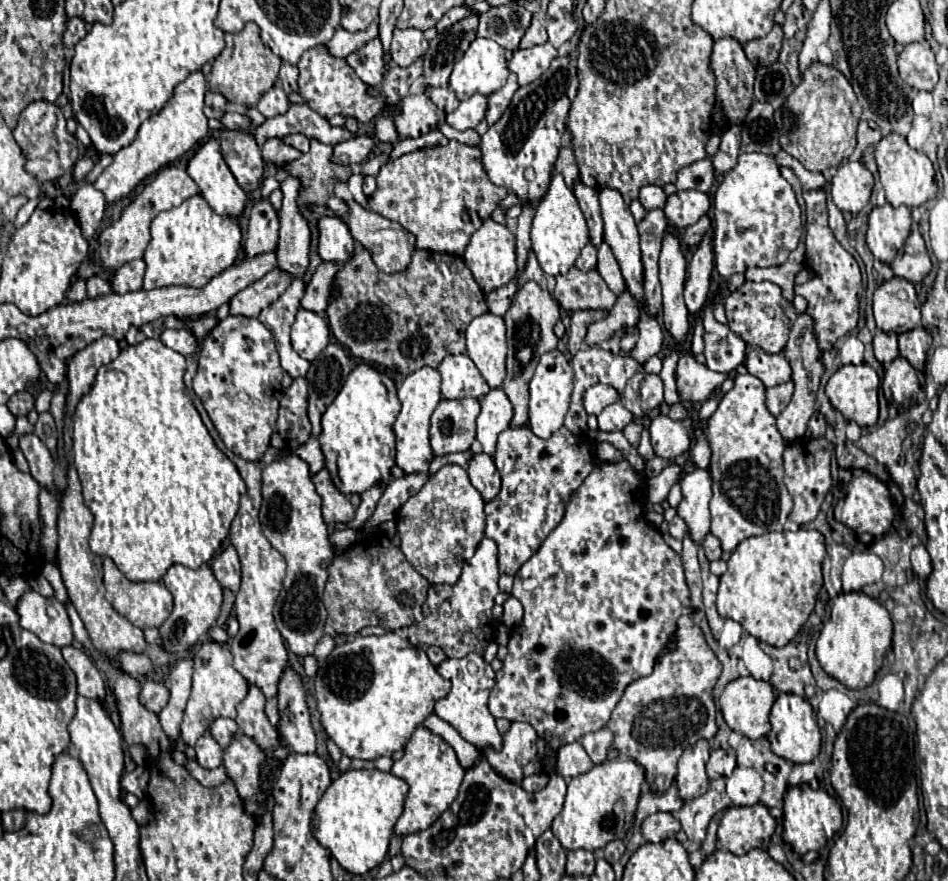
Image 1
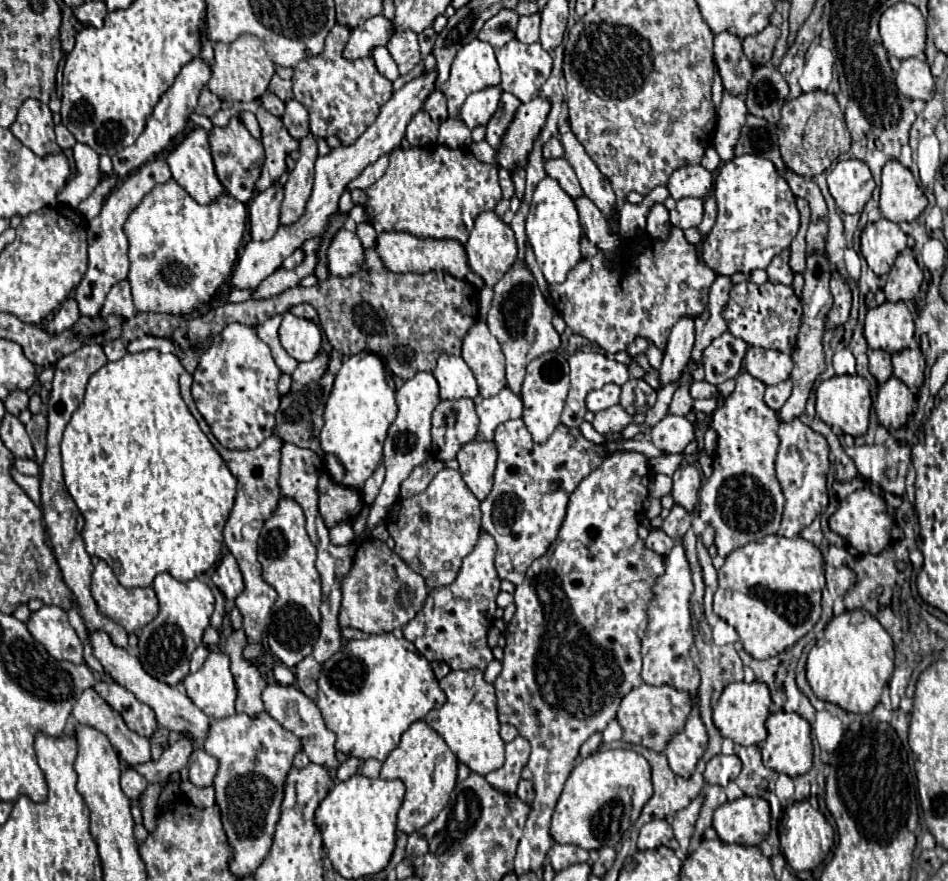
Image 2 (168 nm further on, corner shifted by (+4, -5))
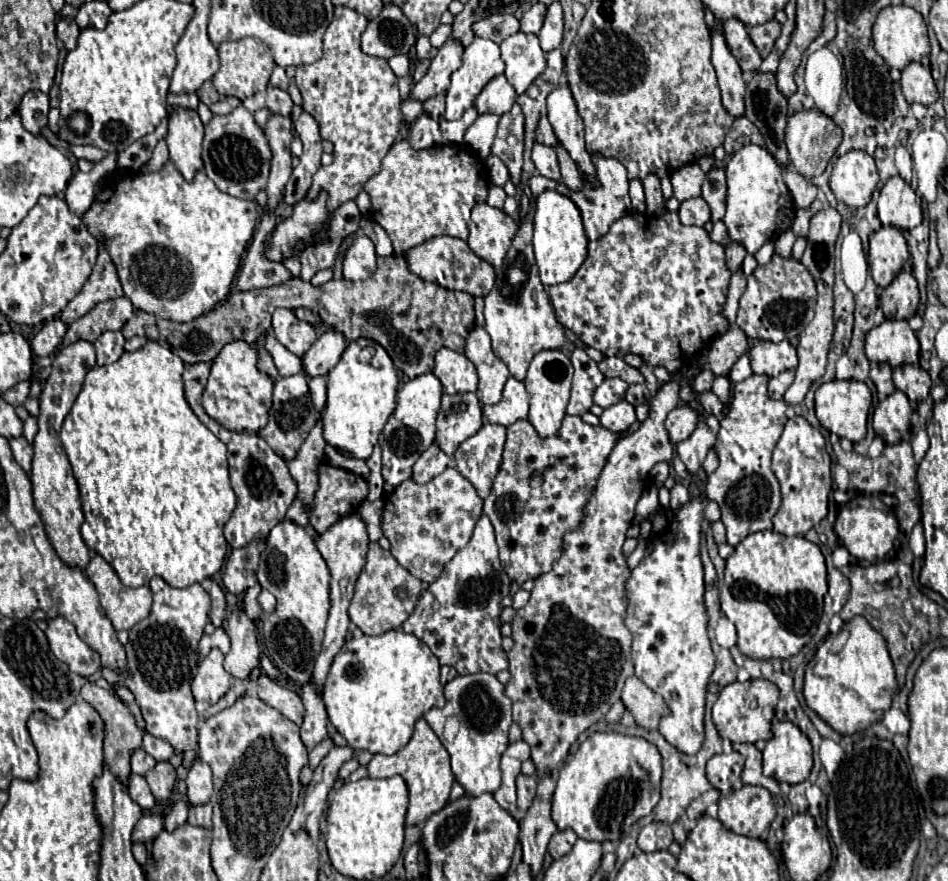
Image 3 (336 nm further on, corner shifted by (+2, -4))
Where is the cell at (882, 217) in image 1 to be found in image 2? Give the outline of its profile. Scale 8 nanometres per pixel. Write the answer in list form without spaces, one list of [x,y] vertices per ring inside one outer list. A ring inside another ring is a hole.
[[[884,217],[868,223],[862,231],[862,255],[876,275],[886,275],[896,255],[906,247],[906,233],[898,223]]]

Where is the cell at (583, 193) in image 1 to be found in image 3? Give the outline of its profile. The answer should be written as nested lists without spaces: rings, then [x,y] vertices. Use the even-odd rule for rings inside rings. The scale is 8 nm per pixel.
[[[534,144],[532,148],[532,162],[536,166],[536,170],[552,180],[560,180],[560,168],[558,168],[558,160],[556,160],[556,150],[552,146],[544,146],[544,144]]]

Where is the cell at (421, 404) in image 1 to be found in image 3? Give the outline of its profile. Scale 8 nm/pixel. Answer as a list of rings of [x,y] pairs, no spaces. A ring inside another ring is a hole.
[[[422,374],[414,380],[408,380],[396,394],[396,408],[390,414],[382,434],[380,434],[380,446],[382,446],[382,476],[384,476],[384,492],[390,494],[394,488],[398,488],[404,480],[412,476],[412,466],[418,460],[418,456],[434,442],[434,422],[440,408],[440,396],[442,396],[442,384],[434,374]]]

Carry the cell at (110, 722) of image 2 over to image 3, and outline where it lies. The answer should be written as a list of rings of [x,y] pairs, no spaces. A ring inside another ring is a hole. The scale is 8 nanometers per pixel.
[[[138,748],[138,750],[132,754],[132,772],[134,772],[134,774],[144,776],[144,774],[146,774],[148,770],[152,770],[156,764],[158,764],[158,762],[156,762],[150,754],[146,754],[142,748]]]

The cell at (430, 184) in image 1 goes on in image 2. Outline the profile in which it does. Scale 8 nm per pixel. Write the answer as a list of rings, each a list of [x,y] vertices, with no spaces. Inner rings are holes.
[[[434,145],[430,149],[394,149],[390,153],[390,165],[386,173],[366,189],[366,195],[366,217],[376,233],[404,231],[420,239],[456,239],[460,243],[466,243],[474,227],[474,219],[480,213],[492,211],[496,207],[496,203],[502,199],[502,189],[498,183],[498,169],[494,165],[478,161],[468,149]]]

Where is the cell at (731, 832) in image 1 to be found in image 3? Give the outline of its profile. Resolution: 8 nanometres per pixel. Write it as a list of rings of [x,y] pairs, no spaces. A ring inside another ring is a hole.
[[[742,786],[718,800],[718,820],[724,828],[748,838],[760,838],[774,818],[772,796],[760,786]]]

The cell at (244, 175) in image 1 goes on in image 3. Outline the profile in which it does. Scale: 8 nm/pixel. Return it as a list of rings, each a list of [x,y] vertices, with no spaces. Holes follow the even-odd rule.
[[[244,106],[234,108],[226,116],[212,116],[212,120],[206,124],[202,144],[204,172],[216,184],[218,190],[230,196],[240,196],[244,200],[254,200],[256,194],[266,188],[270,174],[270,158],[272,152],[268,148],[268,140],[264,140],[264,132]]]

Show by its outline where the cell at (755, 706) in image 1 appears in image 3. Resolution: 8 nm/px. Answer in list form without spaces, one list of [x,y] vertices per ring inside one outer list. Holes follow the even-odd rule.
[[[752,678],[744,684],[734,682],[720,690],[720,696],[716,704],[712,706],[712,722],[722,738],[728,738],[732,742],[756,742],[756,740],[770,740],[772,738],[772,718],[774,708],[778,702],[778,688],[776,684],[764,680],[764,678]]]

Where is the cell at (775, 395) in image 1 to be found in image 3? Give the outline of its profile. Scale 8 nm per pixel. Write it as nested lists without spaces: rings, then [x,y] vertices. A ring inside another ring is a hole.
[[[784,370],[782,374],[778,374],[776,378],[770,378],[770,384],[768,384],[768,394],[770,398],[774,400],[780,400],[784,396],[784,392],[790,388],[794,380],[794,372],[792,370]]]

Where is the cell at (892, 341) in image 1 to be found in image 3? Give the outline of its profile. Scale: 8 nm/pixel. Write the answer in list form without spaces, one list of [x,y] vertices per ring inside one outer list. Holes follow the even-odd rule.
[[[870,364],[870,380],[874,382],[880,400],[896,390],[892,382],[892,368],[888,368],[888,364]]]

